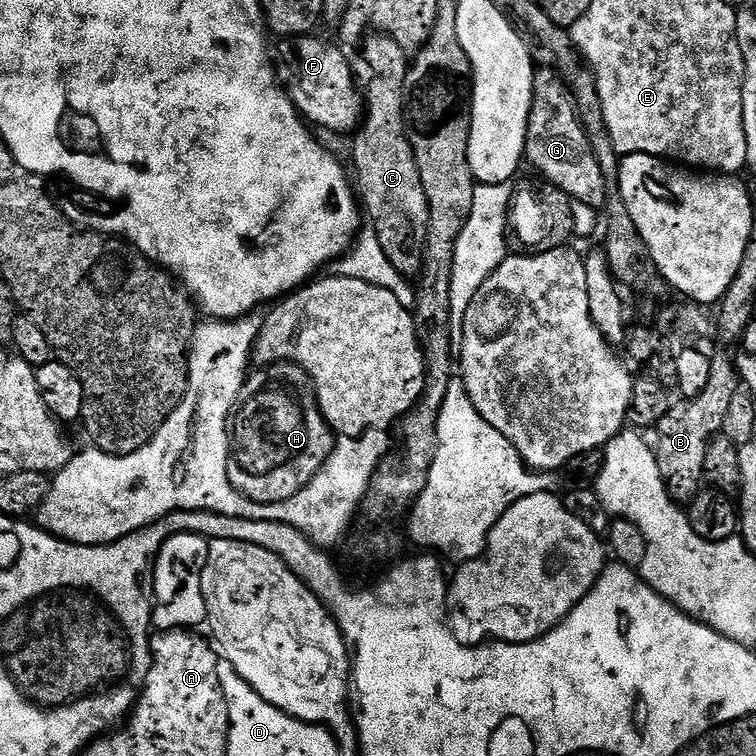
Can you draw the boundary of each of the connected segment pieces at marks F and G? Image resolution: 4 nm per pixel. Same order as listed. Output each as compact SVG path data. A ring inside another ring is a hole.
M319 35L289 36L279 41L280 45L274 48L274 64L278 69L278 79L284 85L294 106L300 111L301 116L309 125L326 128L330 132L355 133L360 126L364 115L364 97L357 81L354 79L354 64L348 56L339 48L339 43L331 44L328 40L319 40Z
M544 66L537 71L534 78L534 94L530 106L530 118L526 130L526 150L524 151L527 163L533 164L541 172L543 179L553 184L573 200L582 202L586 206L600 210L606 202L606 178L602 178L602 166L598 166L598 158L594 158L594 150L590 146L590 138L586 138L586 130L576 113L567 85L560 79L559 72Z

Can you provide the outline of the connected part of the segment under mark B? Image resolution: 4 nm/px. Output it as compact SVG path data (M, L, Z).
M730 355L712 356L710 379L706 381L702 394L680 398L671 405L669 411L654 429L654 451L658 470L662 472L664 485L669 495L681 506L691 504L692 499L700 492L704 480L703 463L709 441L721 435L726 422L726 410L734 394L741 391L742 381L736 370L736 361Z

